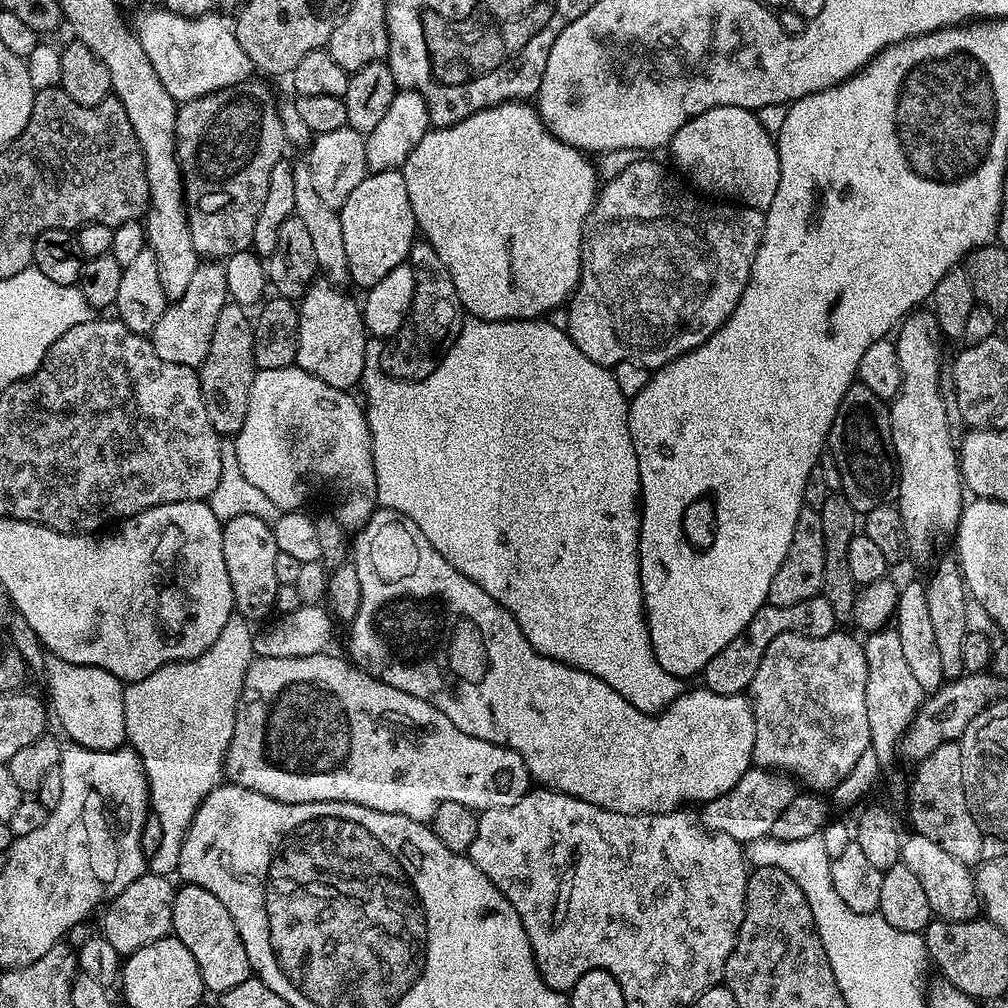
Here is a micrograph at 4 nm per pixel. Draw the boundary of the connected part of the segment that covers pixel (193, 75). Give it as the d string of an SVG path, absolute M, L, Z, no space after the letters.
M165 8L142 13L132 28L150 58L155 73L178 102L193 100L245 82L253 73L252 63L242 50L235 31L215 13L188 17Z

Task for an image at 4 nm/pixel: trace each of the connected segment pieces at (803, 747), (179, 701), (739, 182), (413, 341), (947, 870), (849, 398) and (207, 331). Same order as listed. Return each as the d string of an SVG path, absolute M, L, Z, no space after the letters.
M843 630L826 638L778 634L766 646L750 689L756 723L753 765L787 772L817 794L843 785L872 742L870 722L866 722L867 673L863 643Z
M302 606L298 611L296 612L286 612L283 613L279 617L280 621L277 622L277 624L269 623L267 626L269 628L264 628L255 633L253 636L220 636L220 640L218 642L214 642L214 646L210 646L210 650L206 650L199 656L198 658L194 658L193 660L179 660L176 664L167 664L166 666L162 666L158 670L154 670L154 674L146 674L146 678L142 678L141 680L133 680L131 683L127 685L124 689L124 735L126 737L127 743L130 745L130 747L135 750L140 756L140 761L142 762L142 766L144 767L144 773L146 774L146 778L148 779L148 803L150 805L150 812L151 815L156 816L158 818L158 825L161 826L161 838L158 842L158 848L155 850L155 852L151 853L147 857L146 860L146 868L149 873L153 876L166 876L171 877L173 873L176 872L176 863L178 862L178 858L180 857L180 851L182 850L182 842L184 840L188 839L188 831L190 830L190 822L194 818L194 814L198 810L198 806L204 799L206 798L206 794L210 794L214 791L217 786L222 782L222 777L224 776L224 759L226 758L226 754L228 753L228 747L230 746L230 742L234 738L234 730L236 729L236 711L238 710L238 702L240 701L240 695L242 694L242 686L244 685L244 679L246 678L246 670L248 667L252 665L253 659L254 659L254 653L252 653L252 648L254 651L256 651L255 655L259 658L290 658L291 656L309 656L310 654L318 654L319 652L325 651L329 646L328 643L332 640L332 624L334 625L334 620L331 615L323 607L320 606Z
M718 106L698 114L674 134L670 151L673 162L693 180L691 183L697 189L713 192L708 193L713 197L761 210L768 209L770 202L774 202L780 181L776 141L751 108Z
M423 238L413 240L406 263L413 268L416 283L412 302L416 324L405 323L394 335L387 338L384 344L386 346L382 348L382 368L389 377L398 380L424 380L442 362L450 346L454 346L460 328L466 319L466 313L460 304L458 290L454 290L454 278L450 278L450 270L446 270L442 258L438 258L438 250L434 250L434 246L430 246L428 240Z
M905 835L903 842L900 863L917 876L930 902L933 917L942 920L974 920L981 915L980 895L976 893L974 872L969 865L958 862L958 858L946 854L942 846L930 842L930 838L925 836Z
M853 382L840 400L838 414L828 431L827 451L831 452L840 471L839 491L858 514L874 510L874 506L891 504L900 494L900 462L894 450L892 414L889 405L870 386Z
M202 262L190 277L190 286L182 293L182 298L171 301L168 308L158 318L158 326L150 334L150 339L158 358L166 362L178 362L178 366L199 369L200 363L210 350L210 338L214 338L214 322L218 322L218 310L229 303L227 267L220 262Z

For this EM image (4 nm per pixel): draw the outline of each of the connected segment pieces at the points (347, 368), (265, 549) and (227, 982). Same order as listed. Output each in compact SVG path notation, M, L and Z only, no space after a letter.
M320 278L300 297L296 364L314 374L314 378L322 378L326 386L352 390L364 376L364 359L370 336L365 331L361 305L344 291L343 287Z
M242 514L238 518L230 518L222 524L222 558L226 562L226 574L230 574L230 590L234 590L235 611L249 622L256 620L267 621L268 615L273 615L278 590L281 584L275 571L275 562L278 559L280 547L272 533L272 525L267 524L262 518L254 518L250 514Z
M181 883L176 888L171 935L180 940L182 946L190 950L194 962L198 962L198 974L202 974L202 982L209 993L231 990L253 975L250 958L246 958L246 946L242 946L242 938L238 934L238 926L234 926L234 918L230 918L230 910L226 910L210 890L202 890L202 886Z

